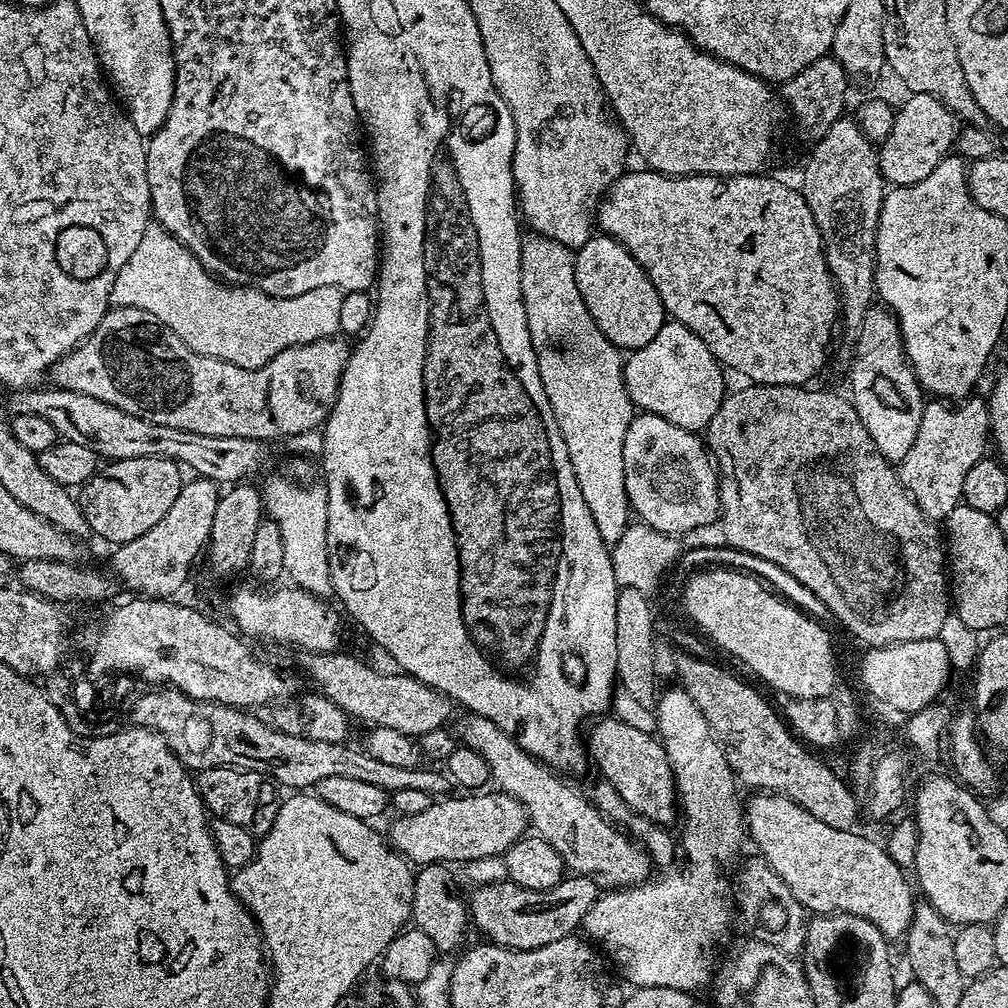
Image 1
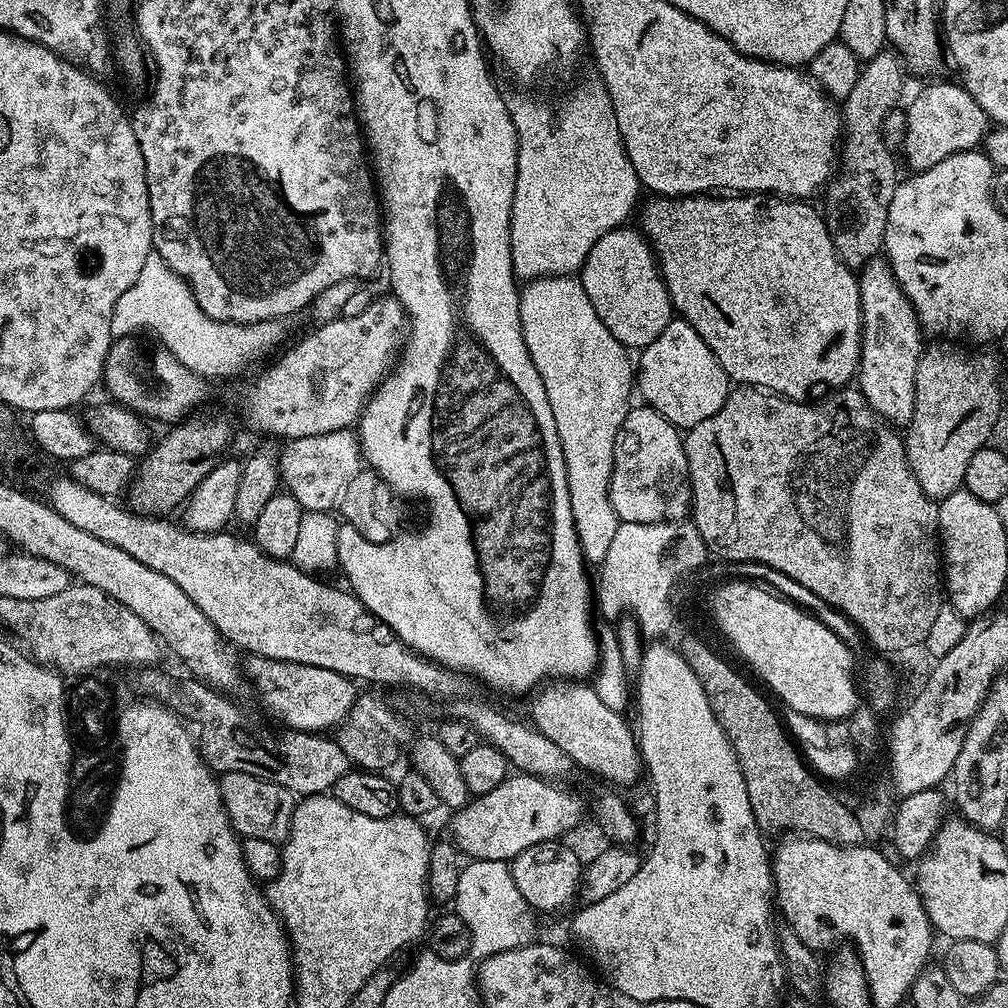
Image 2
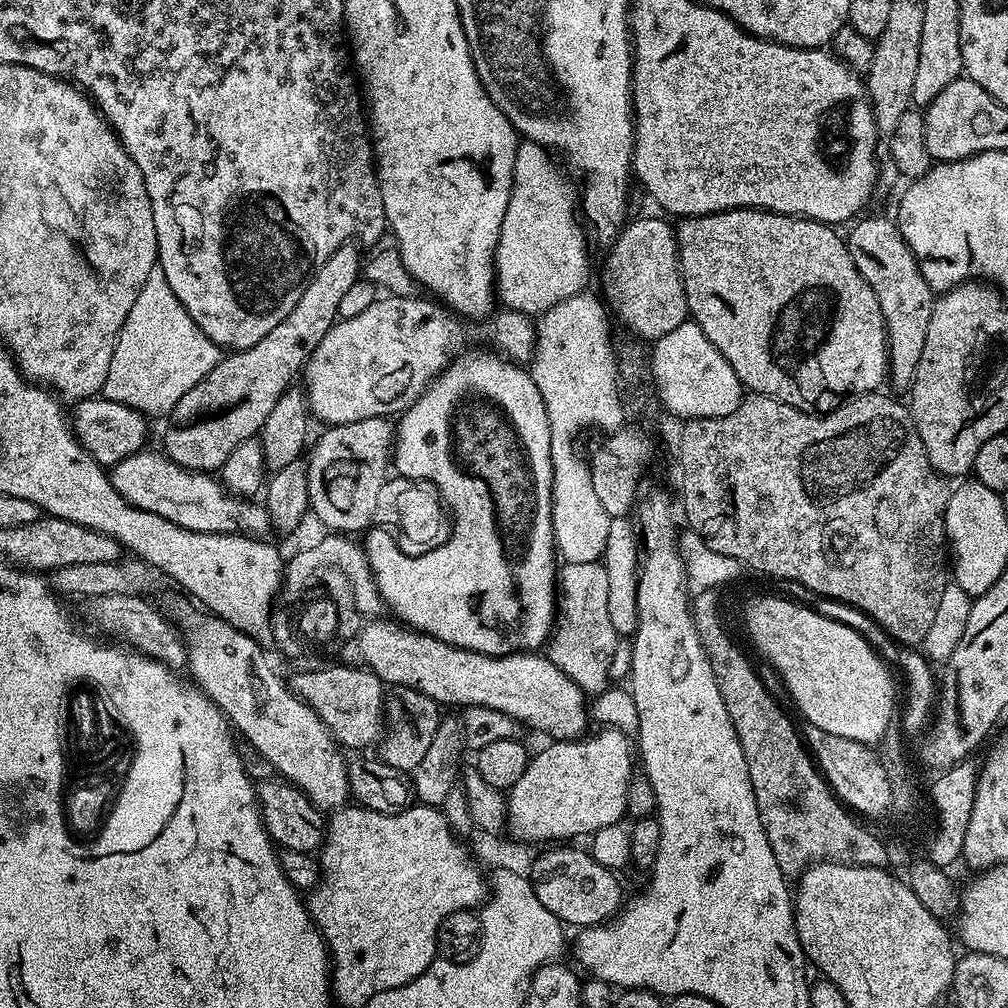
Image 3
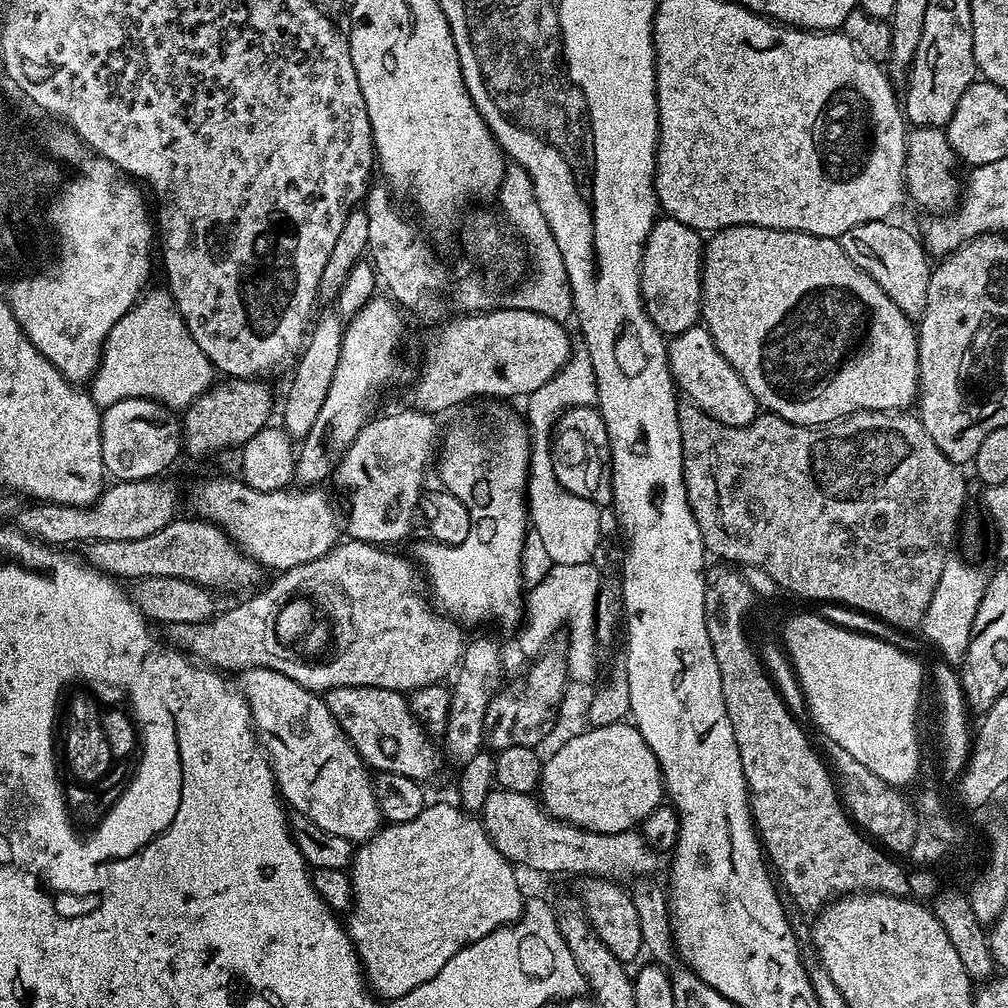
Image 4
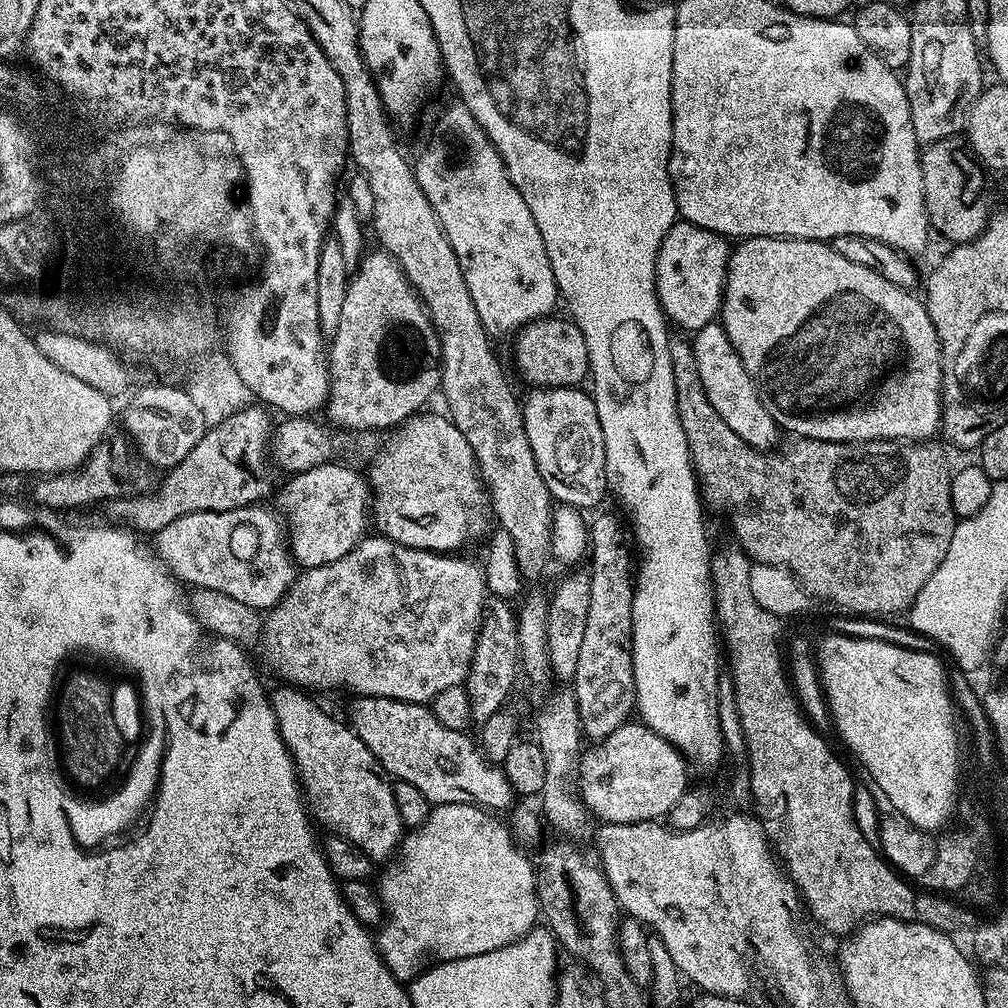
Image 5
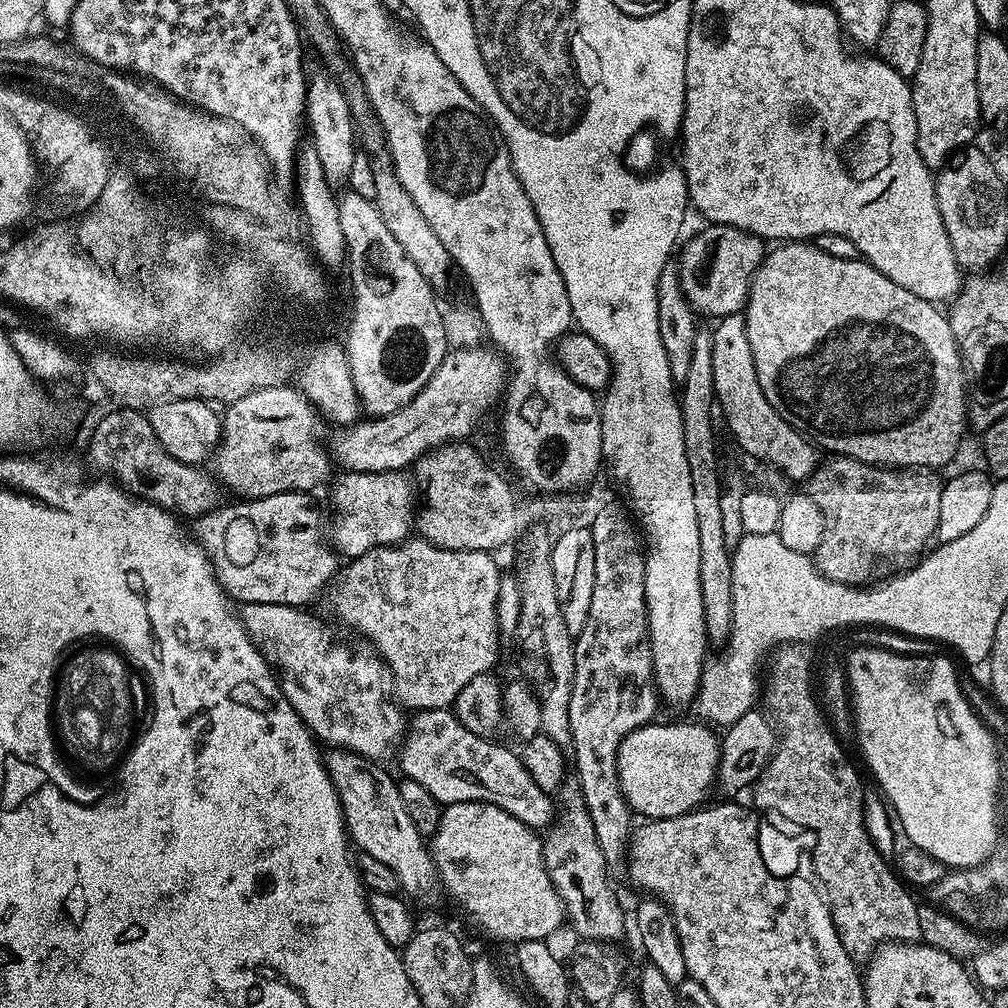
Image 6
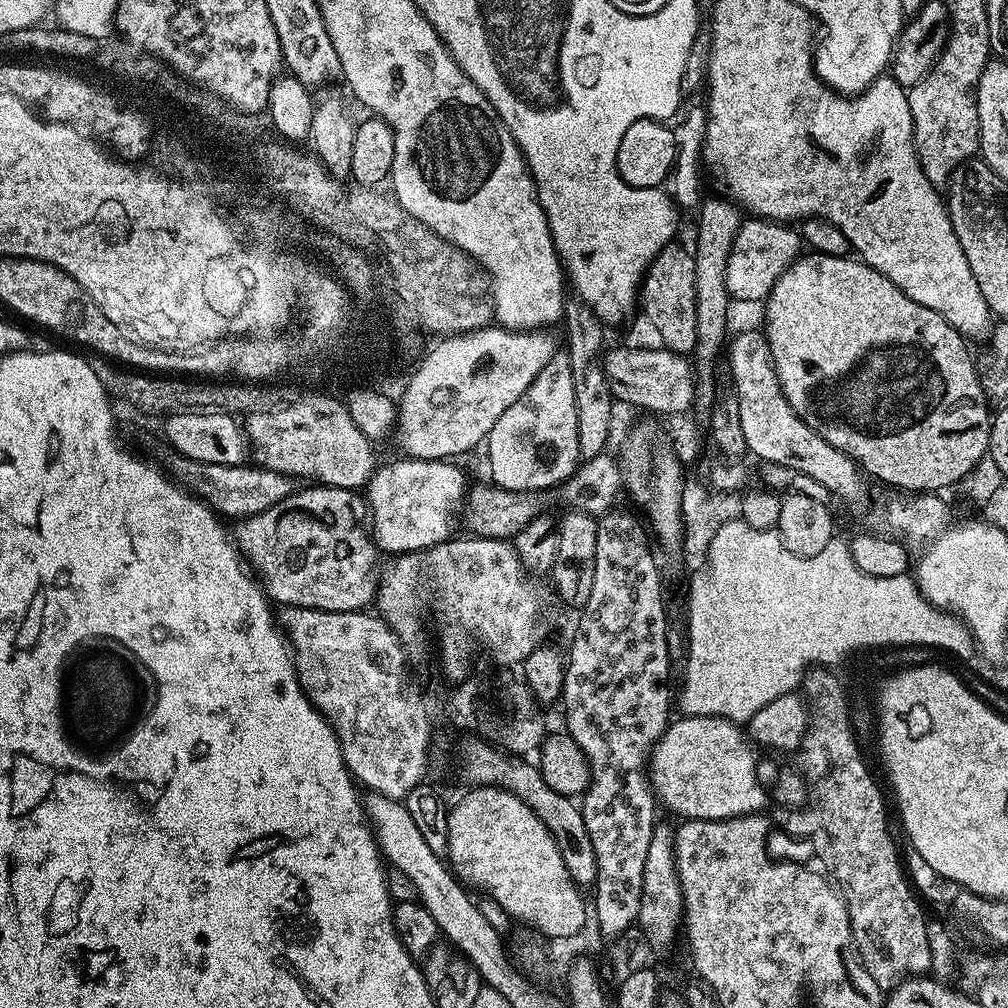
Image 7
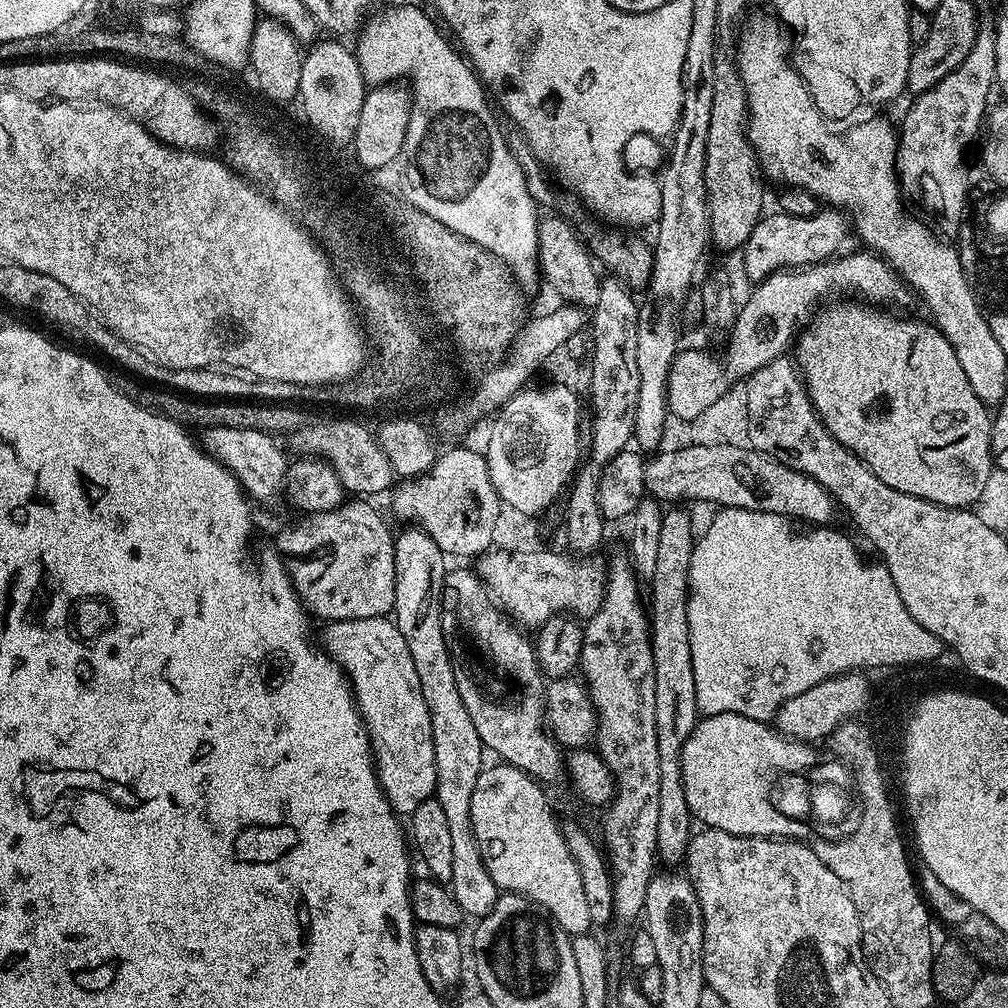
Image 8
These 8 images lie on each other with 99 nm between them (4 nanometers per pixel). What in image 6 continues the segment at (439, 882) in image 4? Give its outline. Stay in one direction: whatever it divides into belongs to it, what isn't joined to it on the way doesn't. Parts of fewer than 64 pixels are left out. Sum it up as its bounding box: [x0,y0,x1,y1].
[430,802,566,942]

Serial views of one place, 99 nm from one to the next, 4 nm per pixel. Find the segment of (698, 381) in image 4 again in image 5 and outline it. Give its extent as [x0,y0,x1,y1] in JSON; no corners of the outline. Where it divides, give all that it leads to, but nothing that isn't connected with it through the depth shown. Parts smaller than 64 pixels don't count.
[691,322,782,450]

